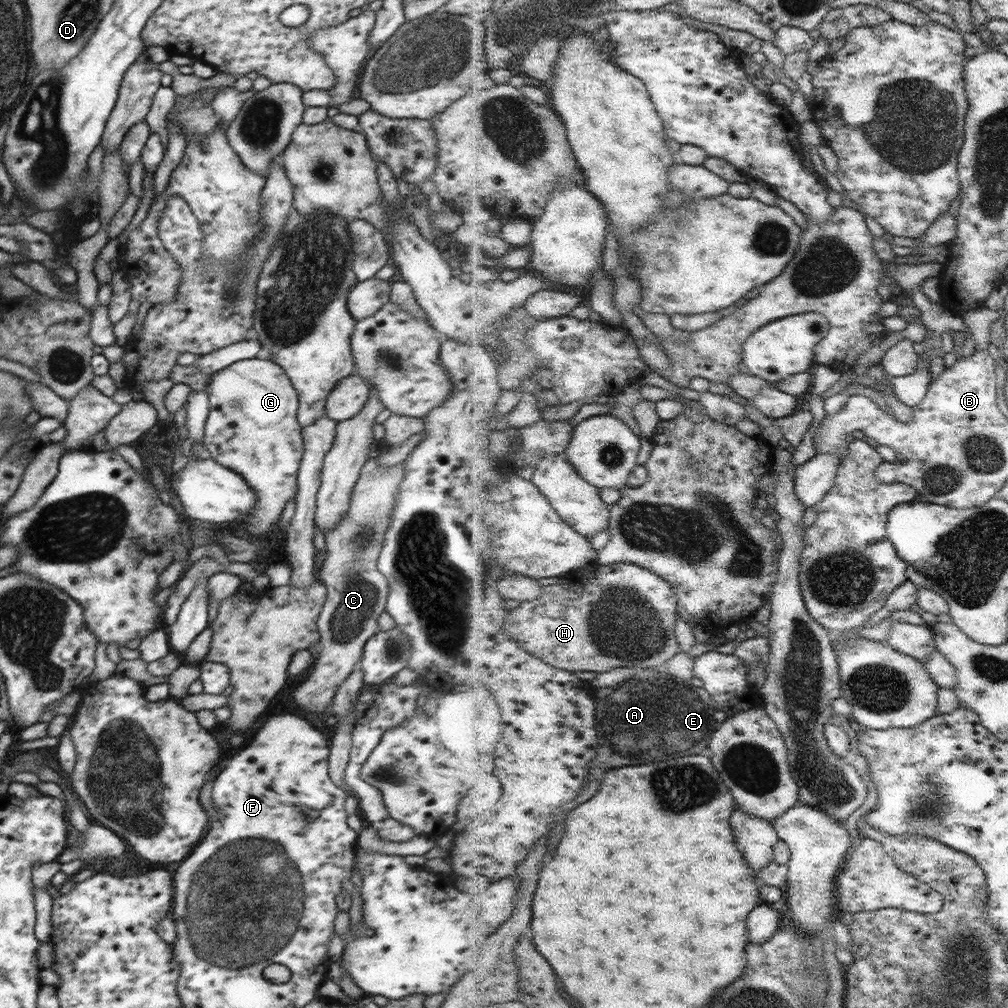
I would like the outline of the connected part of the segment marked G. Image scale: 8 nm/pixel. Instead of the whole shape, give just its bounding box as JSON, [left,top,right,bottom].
[202,358,304,538]

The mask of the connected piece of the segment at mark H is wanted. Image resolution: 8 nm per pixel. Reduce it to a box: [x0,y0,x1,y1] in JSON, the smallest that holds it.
[506,560,680,673]

